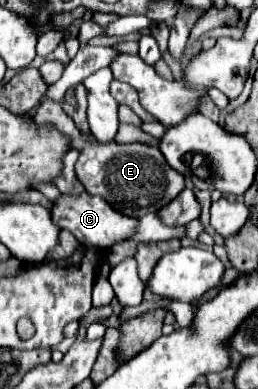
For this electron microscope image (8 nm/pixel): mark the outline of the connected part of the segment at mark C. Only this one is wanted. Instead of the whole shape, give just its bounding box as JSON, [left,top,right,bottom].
[50,193,136,249]

